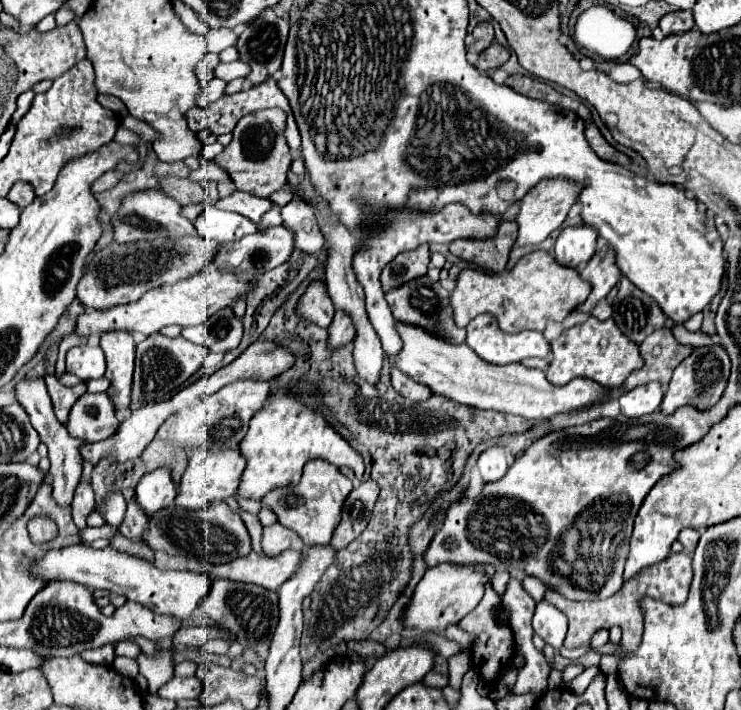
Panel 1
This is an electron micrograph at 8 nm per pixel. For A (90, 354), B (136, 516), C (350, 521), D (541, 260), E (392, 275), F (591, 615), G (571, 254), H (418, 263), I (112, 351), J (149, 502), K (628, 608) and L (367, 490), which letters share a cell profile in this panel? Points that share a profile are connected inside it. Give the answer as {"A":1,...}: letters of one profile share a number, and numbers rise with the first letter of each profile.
{"A":1,"B":2,"C":3,"D":4,"E":5,"F":6,"G":7,"H":5,"I":8,"J":9,"K":6,"L":3}

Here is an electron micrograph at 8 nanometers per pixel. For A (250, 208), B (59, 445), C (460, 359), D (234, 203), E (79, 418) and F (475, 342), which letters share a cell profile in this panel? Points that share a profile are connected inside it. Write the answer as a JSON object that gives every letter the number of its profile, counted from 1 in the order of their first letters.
{"A":1,"B":2,"C":3,"D":1,"E":4,"F":5}

